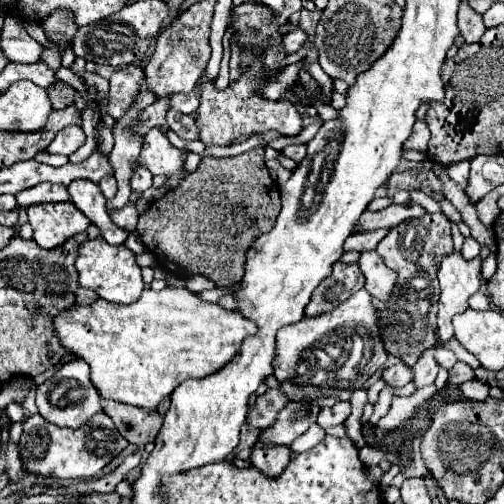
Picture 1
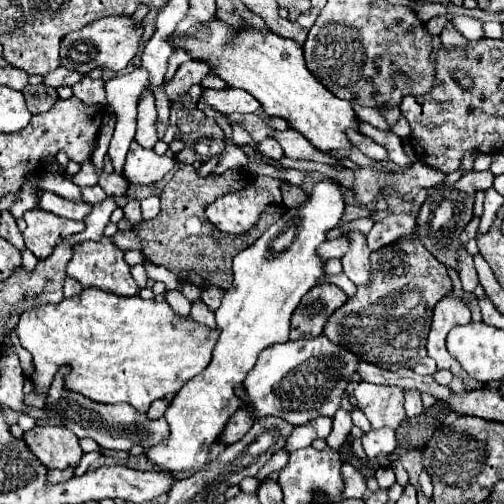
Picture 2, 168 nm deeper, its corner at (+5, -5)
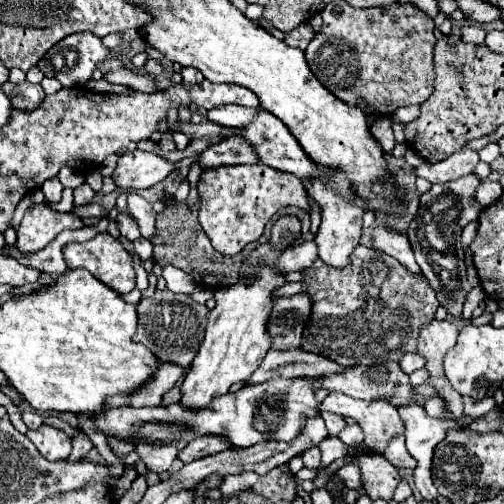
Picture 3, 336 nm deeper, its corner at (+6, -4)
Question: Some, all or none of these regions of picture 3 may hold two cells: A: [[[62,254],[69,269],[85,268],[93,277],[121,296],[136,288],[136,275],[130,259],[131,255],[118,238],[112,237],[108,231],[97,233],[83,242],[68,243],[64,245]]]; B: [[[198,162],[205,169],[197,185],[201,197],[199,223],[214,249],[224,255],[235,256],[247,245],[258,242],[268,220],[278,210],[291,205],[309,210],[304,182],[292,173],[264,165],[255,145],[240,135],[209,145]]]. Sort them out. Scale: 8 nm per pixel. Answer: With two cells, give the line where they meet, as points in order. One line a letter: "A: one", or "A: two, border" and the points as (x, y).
A: one
B: two, border (260, 162), (223, 164), (205, 169)

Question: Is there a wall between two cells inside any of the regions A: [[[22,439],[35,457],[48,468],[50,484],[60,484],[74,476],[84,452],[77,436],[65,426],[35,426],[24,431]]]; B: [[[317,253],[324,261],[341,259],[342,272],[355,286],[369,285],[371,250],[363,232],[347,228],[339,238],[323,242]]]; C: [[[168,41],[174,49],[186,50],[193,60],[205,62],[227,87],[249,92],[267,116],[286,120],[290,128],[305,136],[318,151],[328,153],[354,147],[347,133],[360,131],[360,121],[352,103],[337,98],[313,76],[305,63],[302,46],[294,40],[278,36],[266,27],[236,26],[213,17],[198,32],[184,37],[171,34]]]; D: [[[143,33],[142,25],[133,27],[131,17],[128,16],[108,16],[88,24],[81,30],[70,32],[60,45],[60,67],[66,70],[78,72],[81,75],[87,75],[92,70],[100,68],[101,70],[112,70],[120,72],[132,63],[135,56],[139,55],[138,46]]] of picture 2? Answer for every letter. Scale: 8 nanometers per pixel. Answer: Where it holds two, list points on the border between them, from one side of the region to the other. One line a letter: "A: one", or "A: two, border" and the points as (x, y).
A: two, border (75, 467), (71, 465), (63, 469), (51, 468), (48, 471)
B: two, border (341, 236), (348, 242), (348, 247), (341, 258)
C: one
D: one

